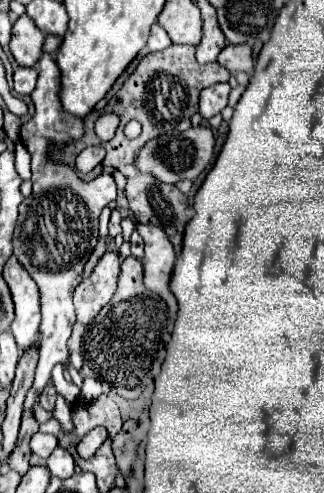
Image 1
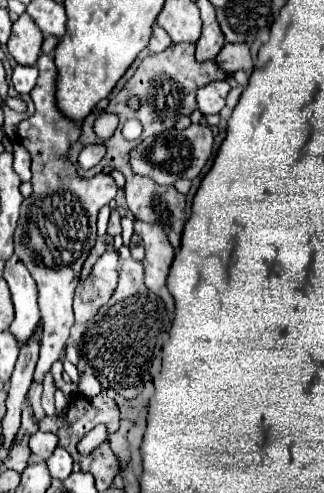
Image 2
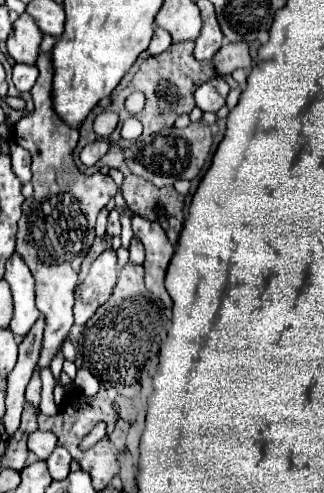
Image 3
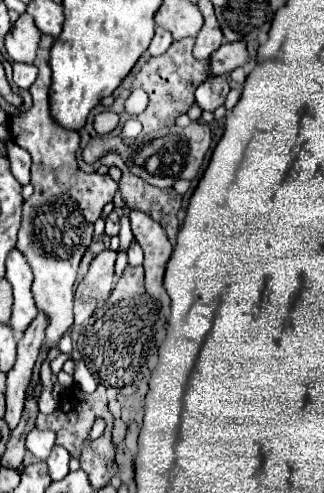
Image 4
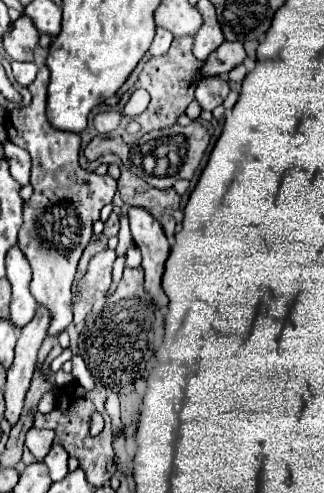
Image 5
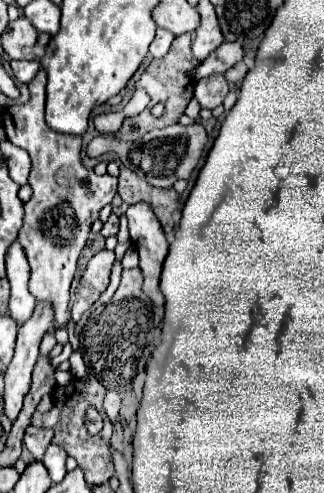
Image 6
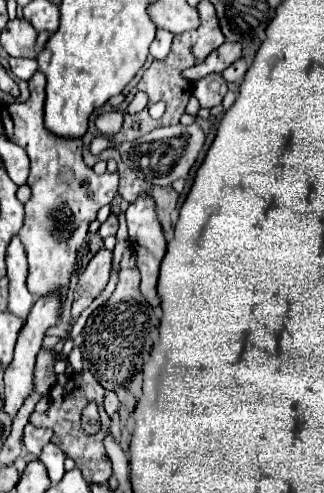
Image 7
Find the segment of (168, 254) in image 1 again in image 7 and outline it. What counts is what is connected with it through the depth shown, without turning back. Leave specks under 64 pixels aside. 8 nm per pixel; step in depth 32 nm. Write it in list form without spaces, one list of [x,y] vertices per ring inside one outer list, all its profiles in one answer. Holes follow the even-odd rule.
[[[148,196],[132,202],[126,210],[128,234],[132,248],[138,256],[138,270],[142,274],[140,292],[148,298],[150,306],[160,306],[160,296],[156,292],[160,262],[166,254],[166,240],[162,226],[156,218],[156,206]]]

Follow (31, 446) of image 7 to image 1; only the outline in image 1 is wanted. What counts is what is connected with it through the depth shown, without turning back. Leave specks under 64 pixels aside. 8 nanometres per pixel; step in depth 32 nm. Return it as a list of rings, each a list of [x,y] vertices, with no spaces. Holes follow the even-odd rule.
[[[38,432],[36,436],[32,436],[32,442],[30,442],[30,448],[36,456],[40,458],[48,458],[52,454],[52,450],[56,448],[56,438],[52,434],[42,434]]]

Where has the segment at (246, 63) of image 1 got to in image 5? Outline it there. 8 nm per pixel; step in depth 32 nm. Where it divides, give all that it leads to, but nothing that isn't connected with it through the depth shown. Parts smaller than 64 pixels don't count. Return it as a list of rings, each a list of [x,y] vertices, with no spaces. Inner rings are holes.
[[[224,42],[218,50],[214,50],[202,72],[204,76],[220,76],[220,74],[228,74],[232,68],[236,68],[238,64],[242,64],[246,60],[246,50],[244,44],[232,44],[232,42]]]

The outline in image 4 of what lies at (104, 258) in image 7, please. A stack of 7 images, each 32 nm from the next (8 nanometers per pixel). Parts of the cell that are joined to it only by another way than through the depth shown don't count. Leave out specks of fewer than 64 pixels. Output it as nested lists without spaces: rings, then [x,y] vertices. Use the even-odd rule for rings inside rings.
[[[104,250],[92,260],[86,278],[76,288],[74,324],[82,324],[86,318],[90,318],[96,306],[110,296],[114,288],[114,262],[114,250]]]

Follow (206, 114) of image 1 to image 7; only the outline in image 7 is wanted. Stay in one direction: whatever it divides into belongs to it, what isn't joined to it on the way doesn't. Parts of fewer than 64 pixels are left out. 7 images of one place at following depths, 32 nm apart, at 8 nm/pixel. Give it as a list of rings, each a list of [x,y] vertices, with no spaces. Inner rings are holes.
[[[212,74],[212,76],[204,76],[202,80],[198,80],[194,84],[194,96],[198,98],[202,108],[214,108],[218,104],[222,104],[222,98],[226,96],[228,86],[226,80],[222,78],[222,74]]]

